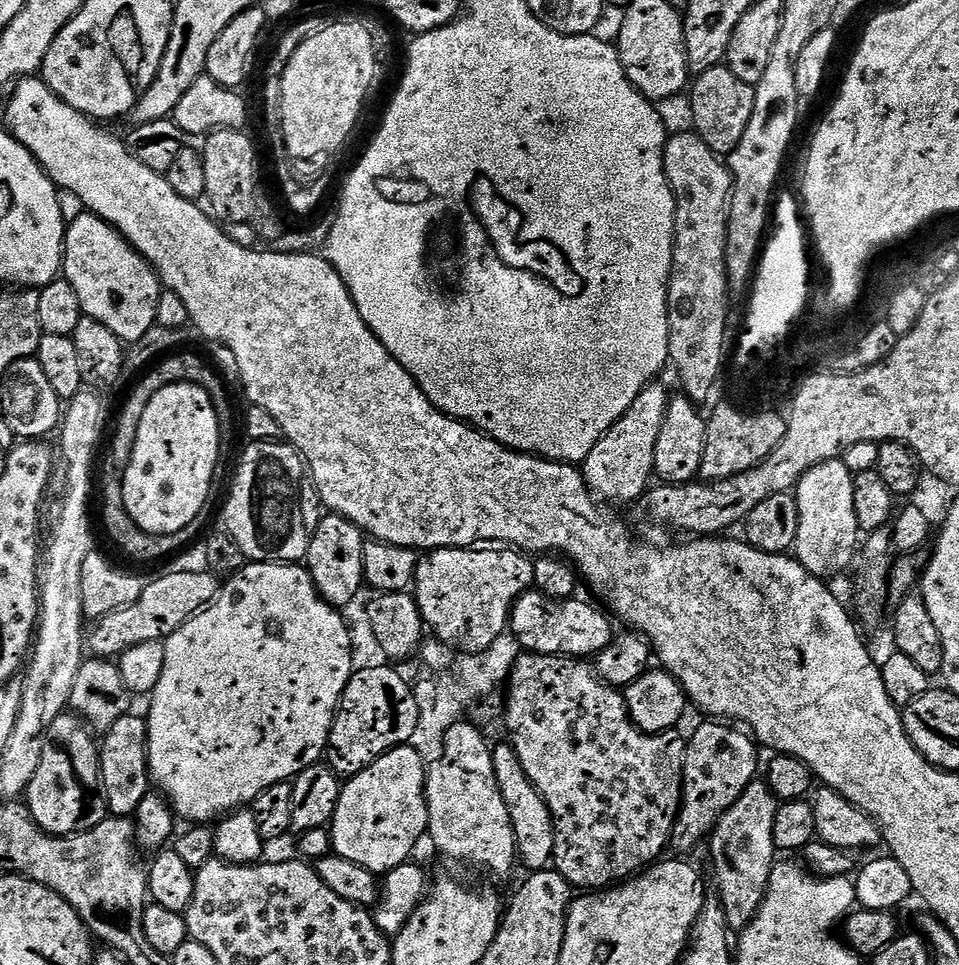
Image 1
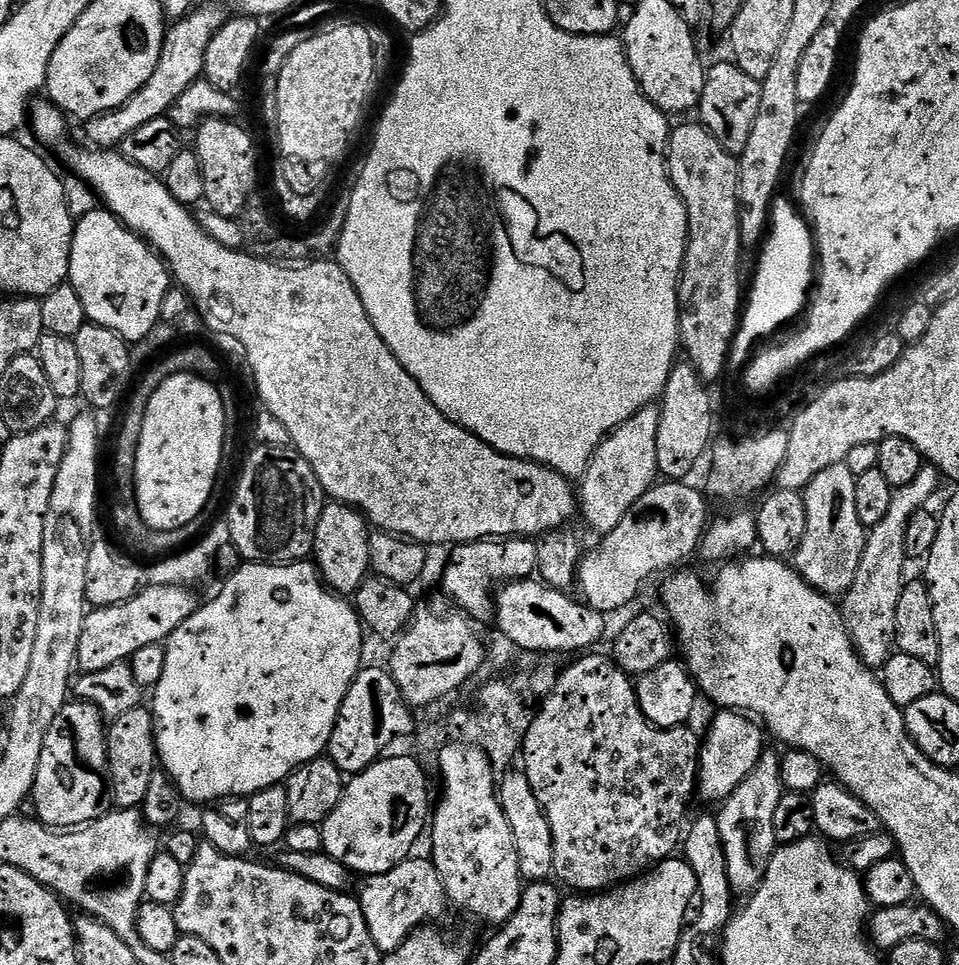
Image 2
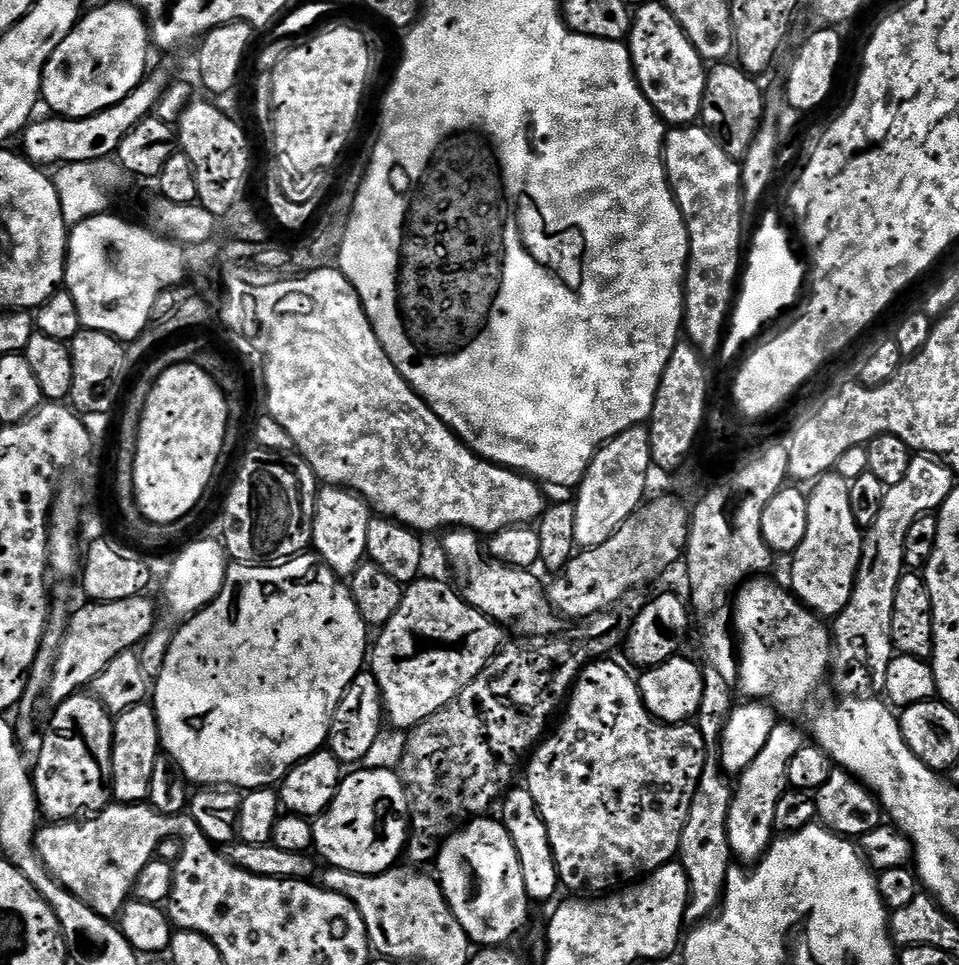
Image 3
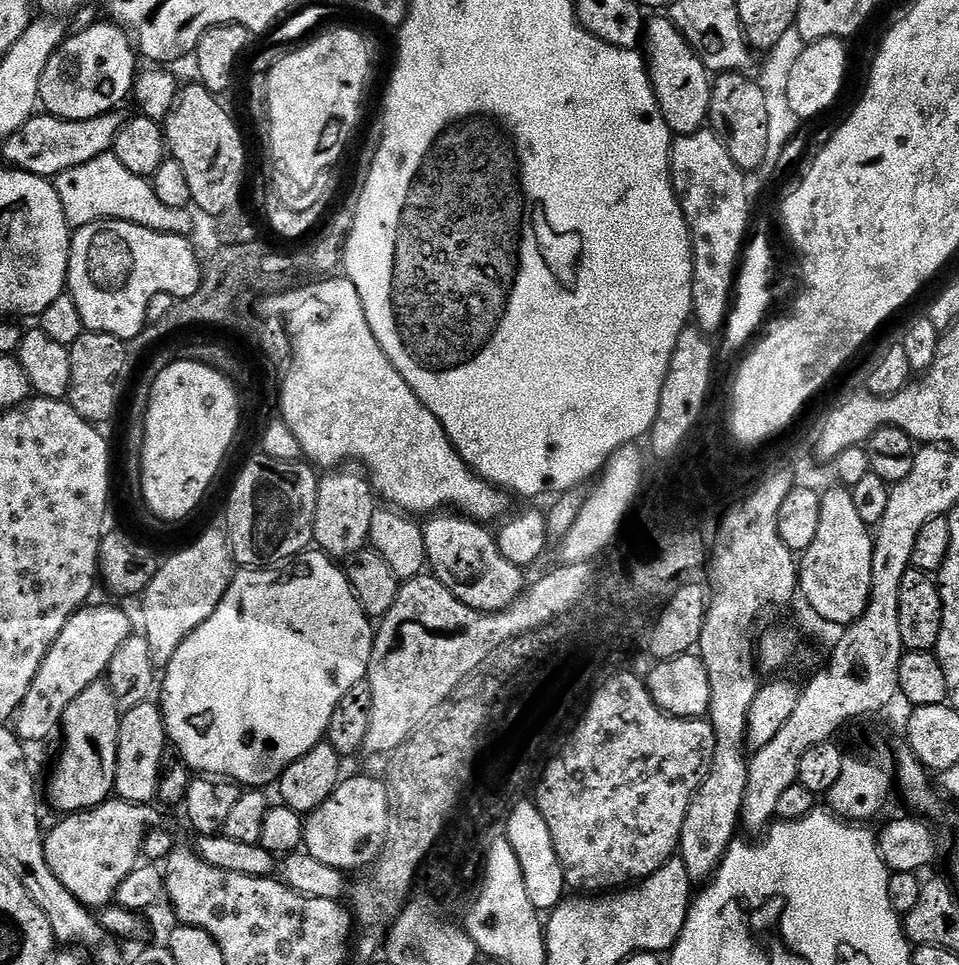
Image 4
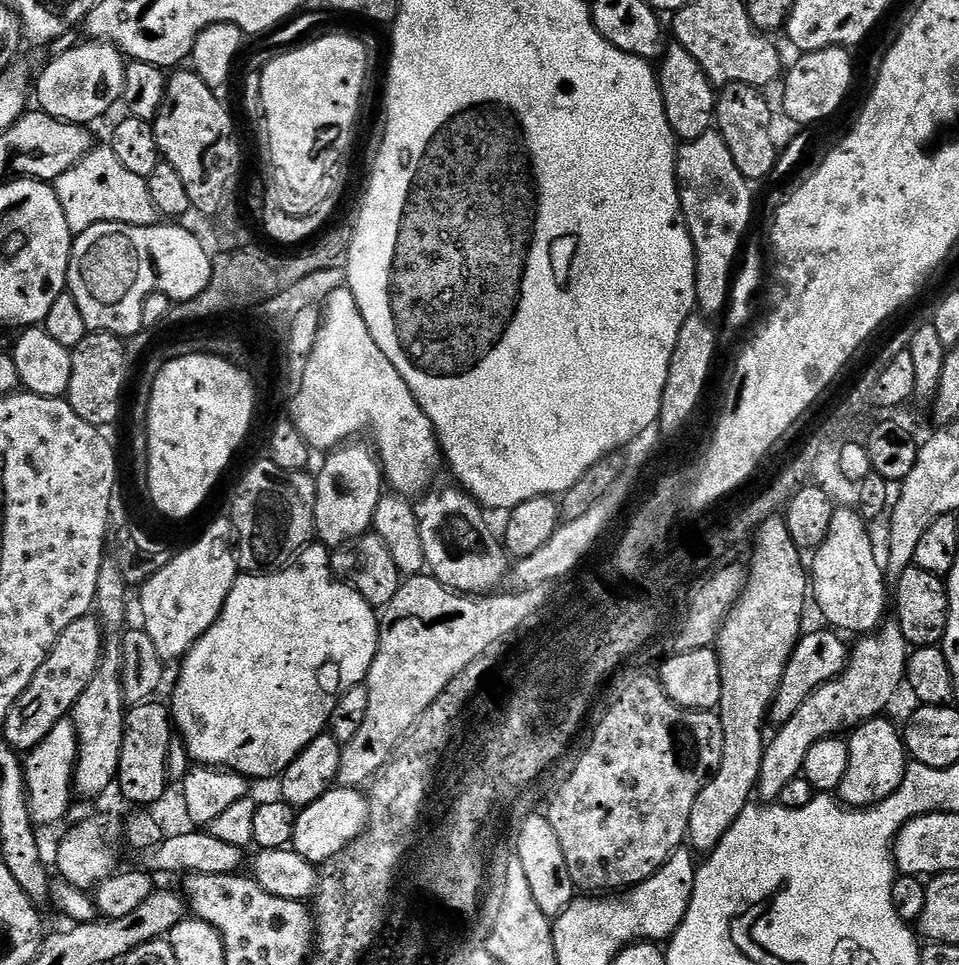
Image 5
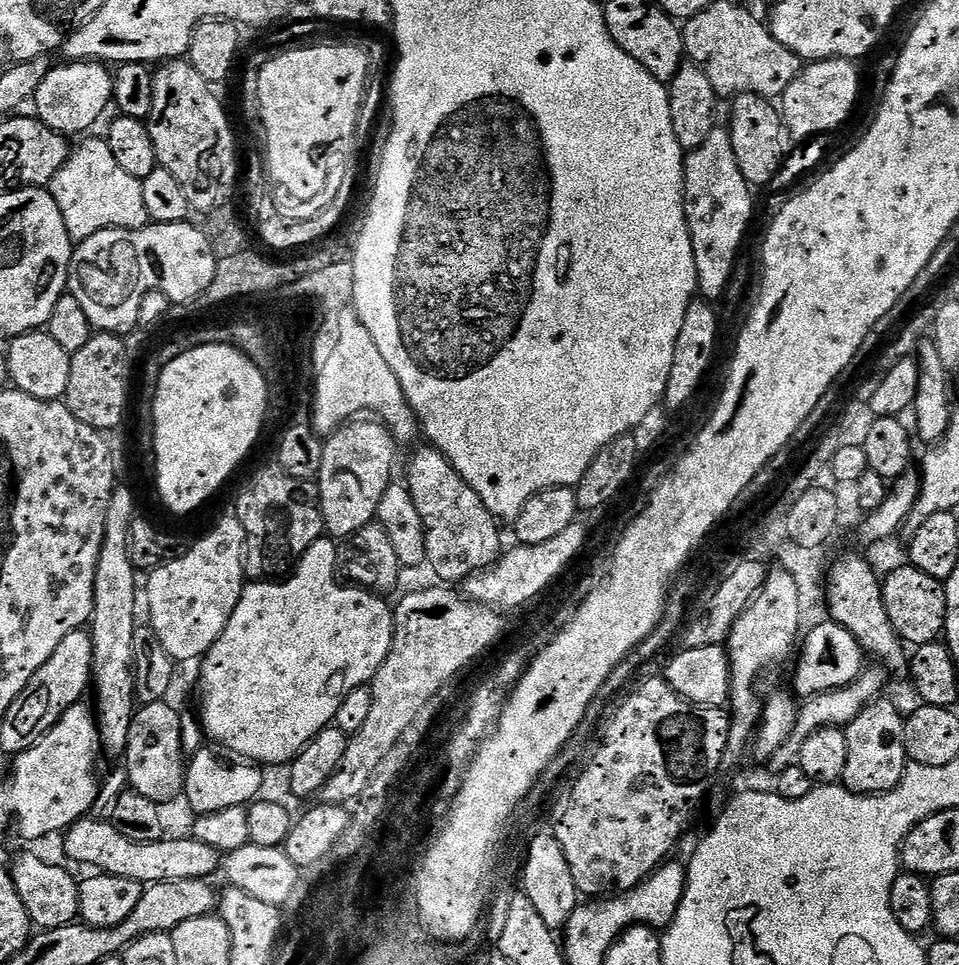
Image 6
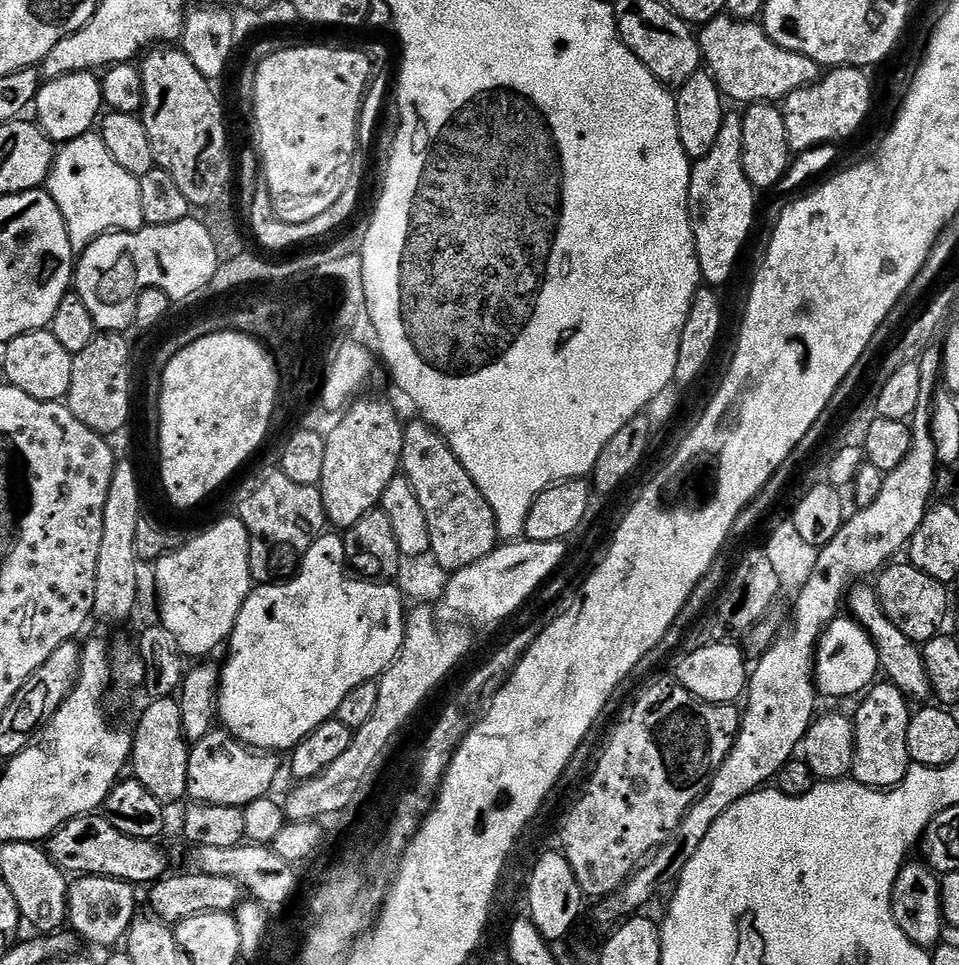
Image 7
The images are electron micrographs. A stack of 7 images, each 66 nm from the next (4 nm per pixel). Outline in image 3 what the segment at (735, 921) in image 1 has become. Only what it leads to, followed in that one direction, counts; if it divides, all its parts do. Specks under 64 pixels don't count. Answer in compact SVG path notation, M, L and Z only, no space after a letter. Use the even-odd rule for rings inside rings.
M777 722L774 730L770 730L770 738L766 738L766 746L746 766L744 772L739 773L732 789L732 801L730 802L730 814L726 818L726 834L732 847L732 855L737 861L752 866L767 853L774 839L774 809L778 807L778 798L790 785L788 771L790 770L790 758L798 754L806 743L804 737L792 722Z

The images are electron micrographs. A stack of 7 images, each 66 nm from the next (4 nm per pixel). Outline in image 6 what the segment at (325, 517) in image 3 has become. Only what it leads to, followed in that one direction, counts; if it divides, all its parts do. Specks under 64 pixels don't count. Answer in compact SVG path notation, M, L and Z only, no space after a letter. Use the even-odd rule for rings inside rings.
M372 418L345 423L324 440L318 491L324 530L329 537L353 536L362 526L376 520L378 502L382 502L382 494L386 494L394 480L392 467L396 464L396 451L398 445L392 433Z

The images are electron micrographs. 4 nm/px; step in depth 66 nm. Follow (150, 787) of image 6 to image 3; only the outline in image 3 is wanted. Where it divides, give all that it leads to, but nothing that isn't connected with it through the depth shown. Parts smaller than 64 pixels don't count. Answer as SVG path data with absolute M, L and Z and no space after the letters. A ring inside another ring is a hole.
M145 702L119 713L112 726L112 794L122 804L143 804L149 799L155 760L162 755L156 709Z

